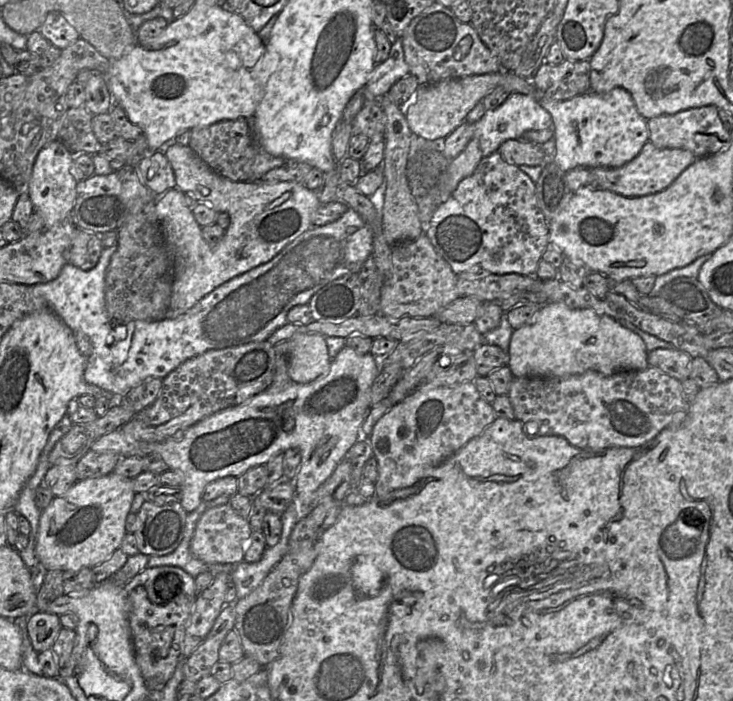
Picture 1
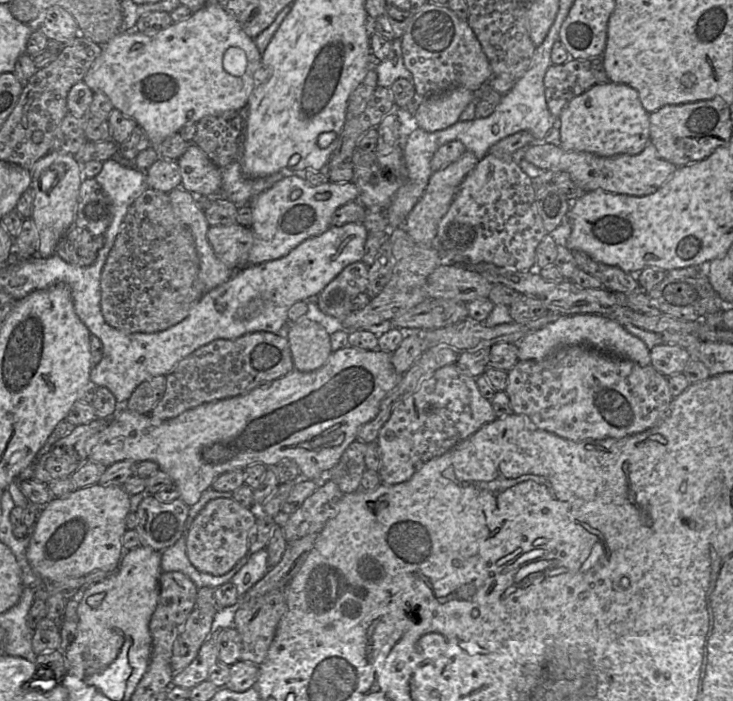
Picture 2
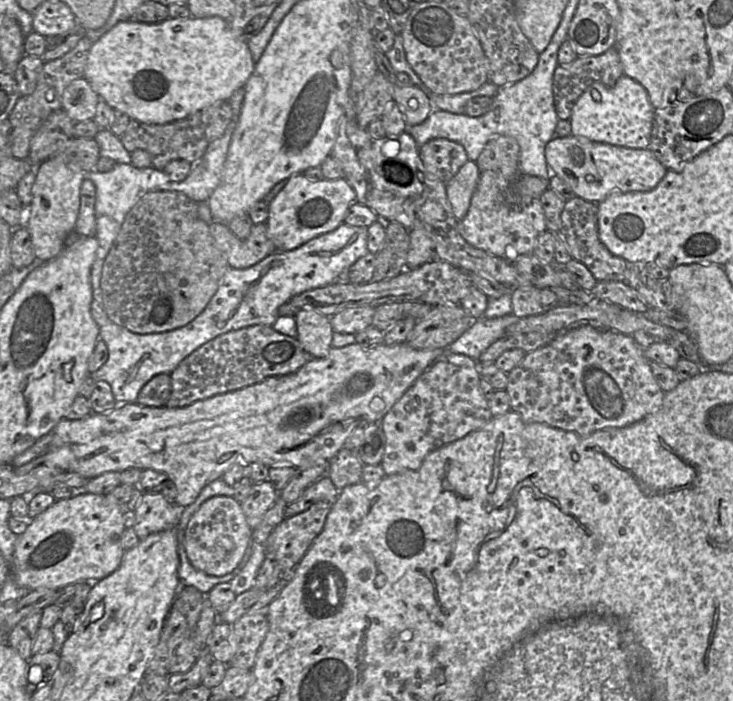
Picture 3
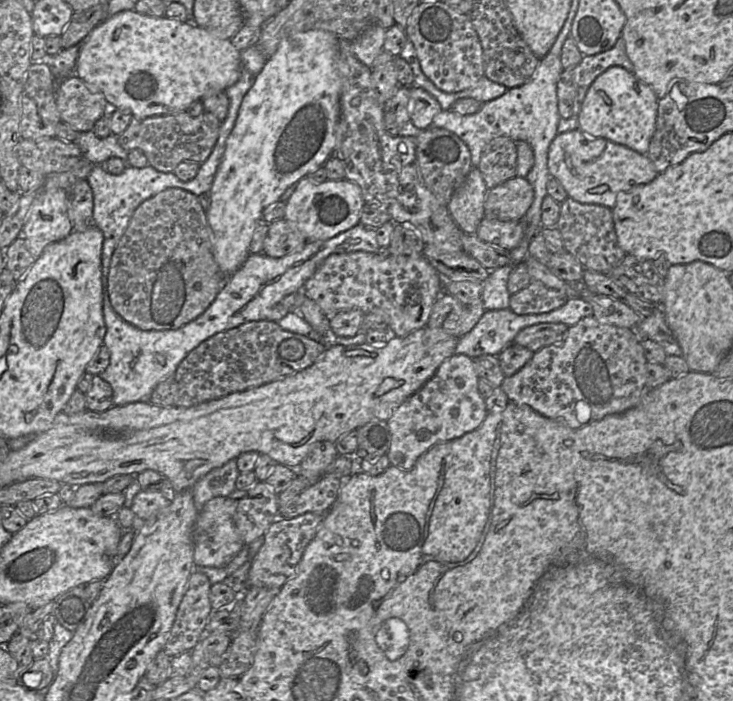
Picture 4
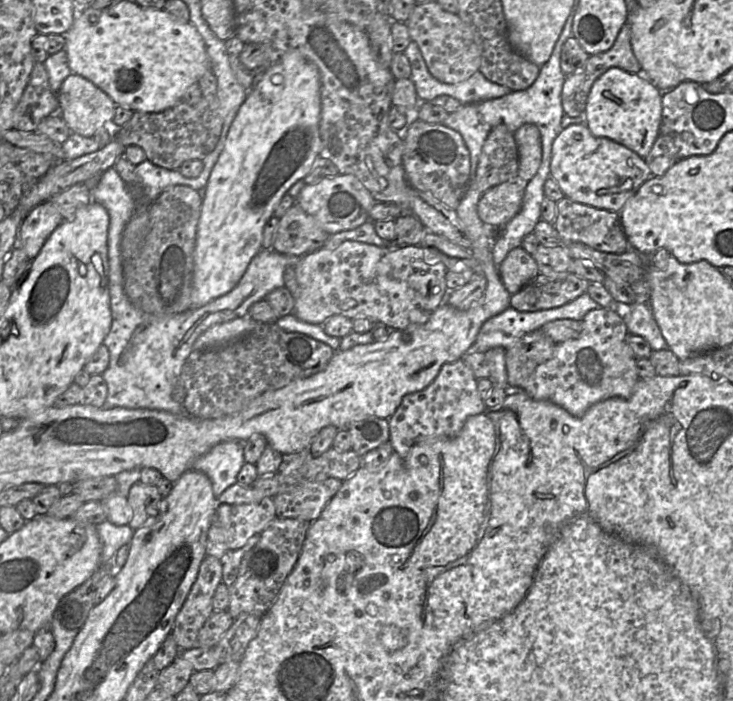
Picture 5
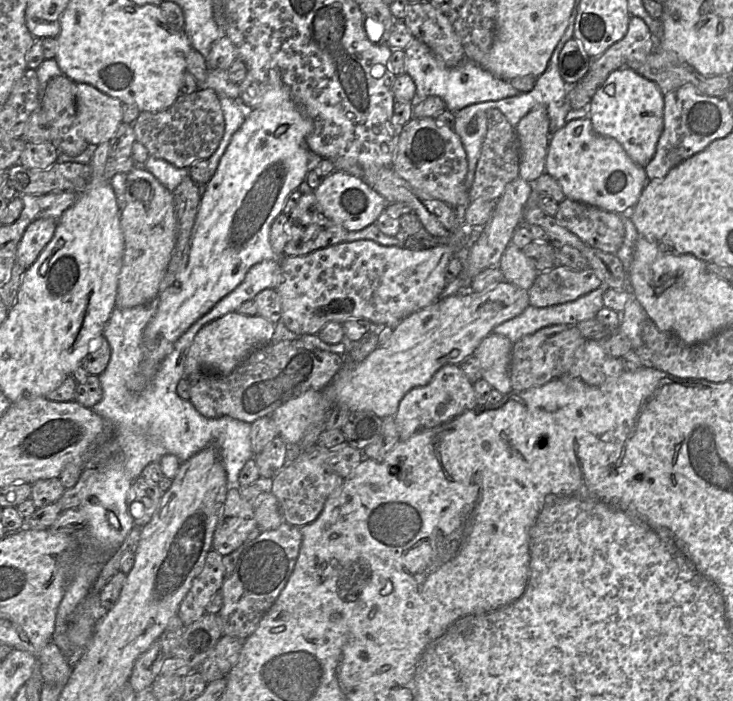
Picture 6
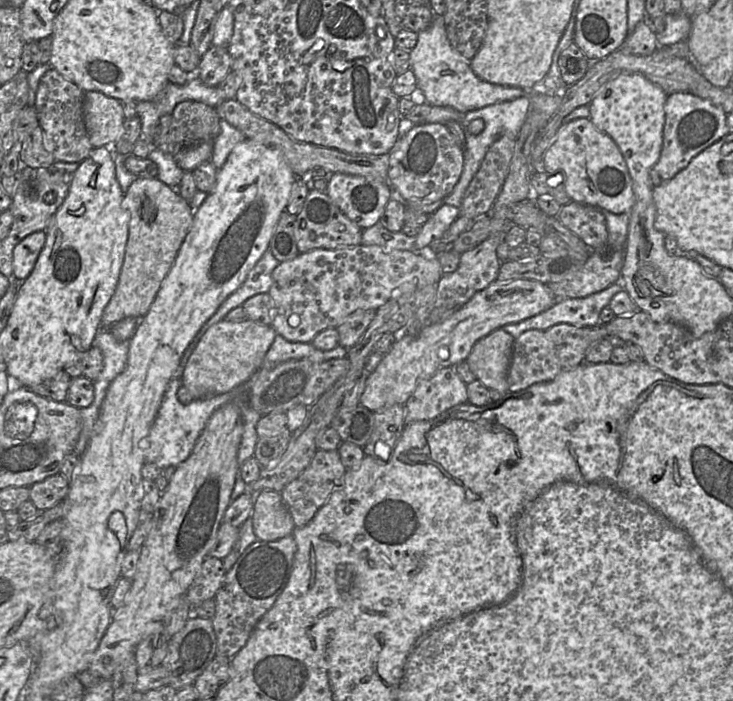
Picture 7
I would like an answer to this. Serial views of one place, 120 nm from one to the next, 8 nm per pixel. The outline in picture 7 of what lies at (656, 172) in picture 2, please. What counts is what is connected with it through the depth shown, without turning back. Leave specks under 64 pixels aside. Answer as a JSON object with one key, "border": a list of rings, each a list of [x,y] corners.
{"border":[[[577,118],[563,123],[543,157],[543,169],[547,173],[561,172],[564,175],[565,190],[575,202],[606,209],[612,213],[629,213],[634,204],[634,192],[624,157],[615,141],[600,131],[590,118]]]}

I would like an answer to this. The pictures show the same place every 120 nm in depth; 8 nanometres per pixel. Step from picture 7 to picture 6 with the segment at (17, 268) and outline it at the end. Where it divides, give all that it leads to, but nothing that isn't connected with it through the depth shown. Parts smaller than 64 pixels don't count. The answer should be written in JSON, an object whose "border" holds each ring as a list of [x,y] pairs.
{"border":[[[41,218],[27,227],[17,247],[16,260],[19,264],[28,269],[37,260],[52,239],[57,222],[51,218]]]}

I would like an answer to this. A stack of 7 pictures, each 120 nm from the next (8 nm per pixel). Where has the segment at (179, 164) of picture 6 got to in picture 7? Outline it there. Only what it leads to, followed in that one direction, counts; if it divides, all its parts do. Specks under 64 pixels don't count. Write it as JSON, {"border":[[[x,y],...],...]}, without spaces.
{"border":[[[197,101],[178,103],[172,114],[167,134],[159,134],[159,124],[156,128],[153,146],[160,147],[164,152],[174,155],[180,149],[198,145],[203,142],[213,143],[220,133],[220,118],[215,107]]]}

